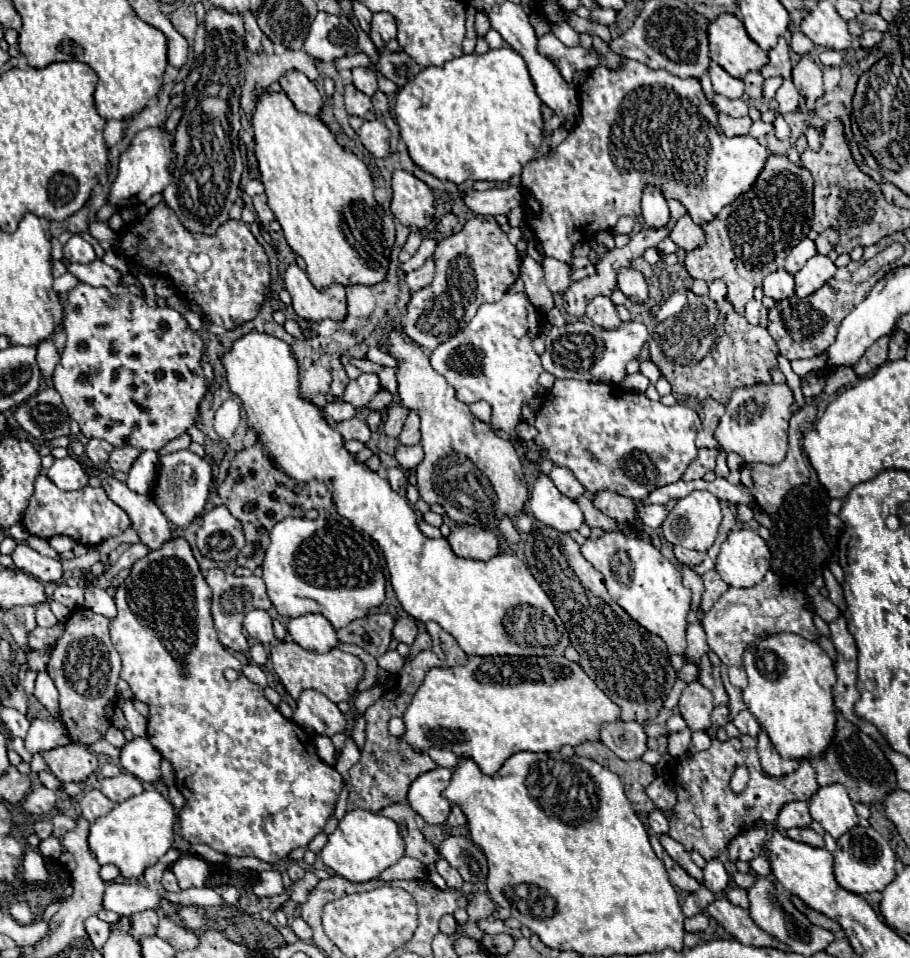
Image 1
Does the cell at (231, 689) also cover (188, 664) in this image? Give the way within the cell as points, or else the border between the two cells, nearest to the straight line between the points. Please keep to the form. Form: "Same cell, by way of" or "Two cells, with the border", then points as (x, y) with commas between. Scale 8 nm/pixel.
Same cell, by way of (230, 694), (209, 681)

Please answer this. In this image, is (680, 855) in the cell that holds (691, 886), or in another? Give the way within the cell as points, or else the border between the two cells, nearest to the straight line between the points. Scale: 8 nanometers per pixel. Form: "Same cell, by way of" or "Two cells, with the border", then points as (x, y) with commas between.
Two cells, with the border (665, 851), (692, 878), (701, 883)

